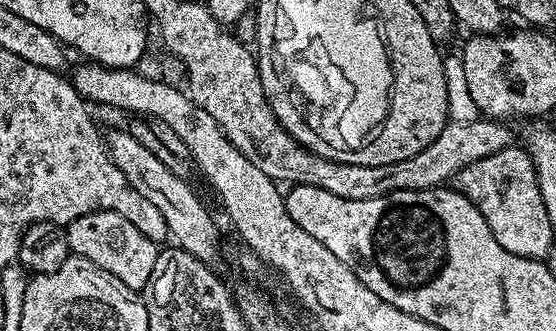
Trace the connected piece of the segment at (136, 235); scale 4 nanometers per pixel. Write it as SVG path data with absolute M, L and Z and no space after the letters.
M94 211L66 224L65 230L70 254L85 257L85 261L93 261L95 267L117 277L117 281L129 285L129 289L142 292L147 286L153 273L153 265L157 265L161 247L149 237L145 237L145 233L141 233L141 229L133 225L133 221L121 217L121 213Z

